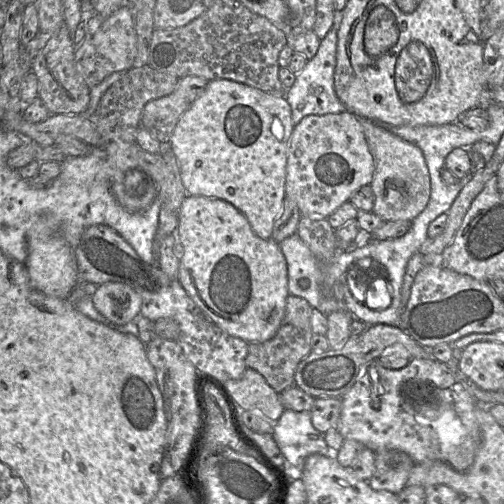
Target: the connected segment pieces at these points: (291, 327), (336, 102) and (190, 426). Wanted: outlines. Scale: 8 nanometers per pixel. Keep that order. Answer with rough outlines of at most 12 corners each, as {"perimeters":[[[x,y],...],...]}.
{"perimeters":[[[289,295],[276,335],[249,343],[247,368],[278,394],[312,351],[312,309]],[[339,16],[285,93],[294,126],[346,111],[334,90]],[[177,341],[145,345],[167,418],[162,481],[180,473],[197,426],[198,371]]]}

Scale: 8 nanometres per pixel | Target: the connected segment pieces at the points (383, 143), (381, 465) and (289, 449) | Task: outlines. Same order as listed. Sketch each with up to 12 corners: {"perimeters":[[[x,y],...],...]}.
{"perimeters":[[[360,122],[375,163],[373,213],[412,222],[430,199],[422,150]],[[377,450],[373,490],[398,494],[416,463],[401,450]],[[285,409],[272,436],[294,472],[338,455],[310,411]]]}

